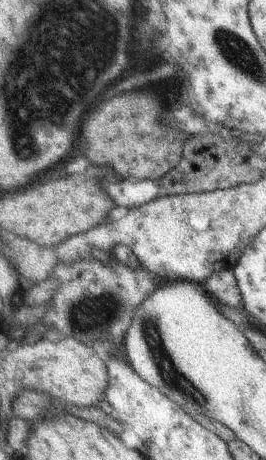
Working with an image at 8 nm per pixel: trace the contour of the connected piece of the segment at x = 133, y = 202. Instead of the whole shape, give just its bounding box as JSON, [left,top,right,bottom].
[103,180,161,213]

